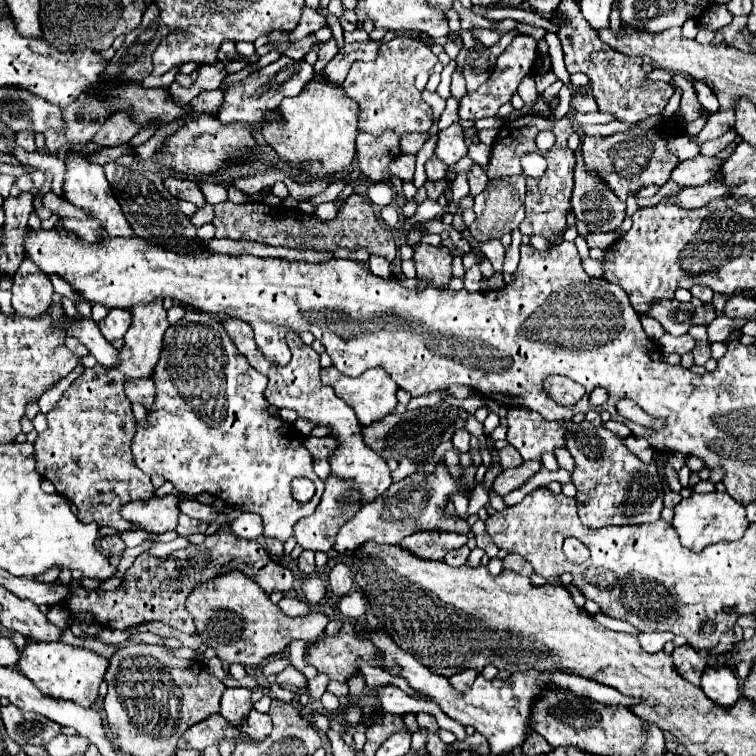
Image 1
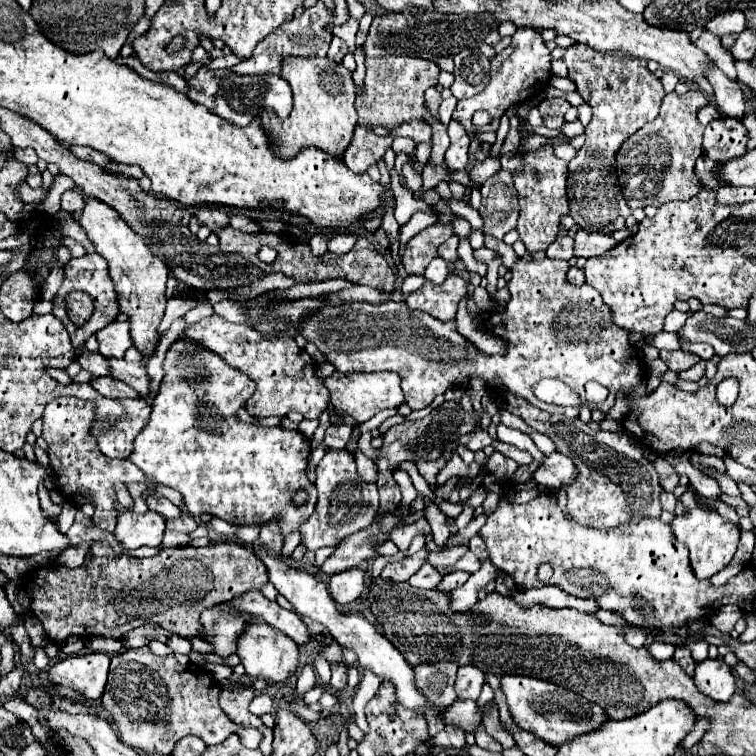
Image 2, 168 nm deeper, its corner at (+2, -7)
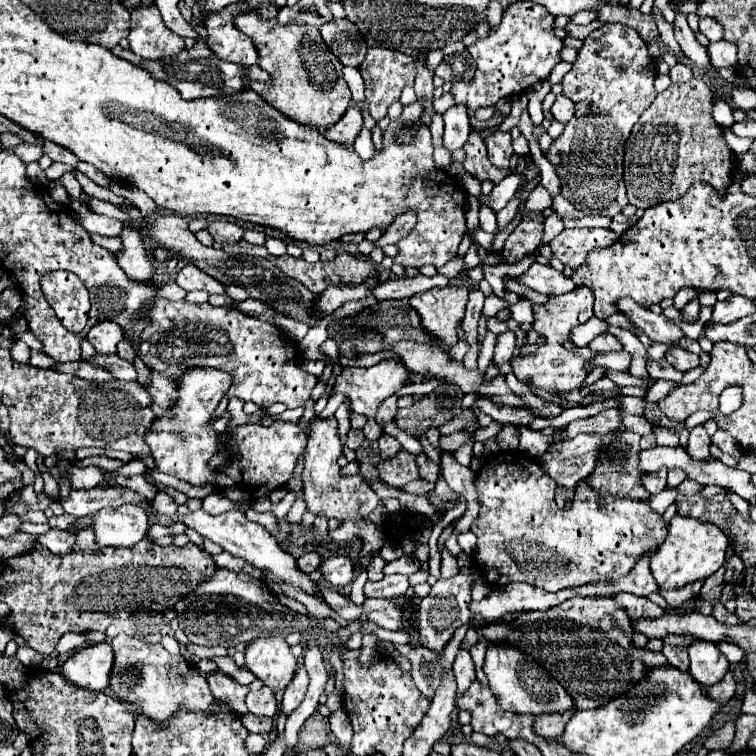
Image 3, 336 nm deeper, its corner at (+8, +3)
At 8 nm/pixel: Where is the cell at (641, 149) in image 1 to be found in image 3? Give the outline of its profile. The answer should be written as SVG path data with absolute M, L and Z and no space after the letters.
M702 77L670 85L656 95L624 145L624 183L630 205L648 209L664 201L680 199L694 181L706 181L722 195L726 193L736 167L736 157L724 143L722 131L712 119L712 103L714 93Z

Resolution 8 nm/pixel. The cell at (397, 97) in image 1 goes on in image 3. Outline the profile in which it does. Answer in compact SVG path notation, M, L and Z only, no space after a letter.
M382 47L368 49L368 53L366 53L362 65L358 67L358 71L360 71L360 75L364 77L364 83L366 83L366 103L368 103L368 113L372 115L372 119L376 119L376 121L384 119L386 113L388 113L390 103L398 101L402 89L406 85L414 83L414 79L416 79L416 65L418 65L416 57L404 55L400 51L382 49Z

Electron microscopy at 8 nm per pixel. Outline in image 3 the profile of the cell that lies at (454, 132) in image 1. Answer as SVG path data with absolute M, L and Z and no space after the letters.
M454 105L442 117L444 117L444 147L448 151L456 151L466 143L472 131L468 113L464 105Z

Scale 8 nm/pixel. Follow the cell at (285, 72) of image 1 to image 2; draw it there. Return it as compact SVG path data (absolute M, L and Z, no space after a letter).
M202 67L188 81L188 99L204 105L208 111L220 115L222 119L234 125L248 125L254 117L260 115L262 107L276 111L280 119L286 119L292 109L292 91L290 85L278 75L238 75L228 69L206 69Z

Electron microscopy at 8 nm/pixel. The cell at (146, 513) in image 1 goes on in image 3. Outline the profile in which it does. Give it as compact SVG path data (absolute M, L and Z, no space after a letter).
M138 505L100 509L94 515L96 541L102 547L132 547L148 533L148 515Z

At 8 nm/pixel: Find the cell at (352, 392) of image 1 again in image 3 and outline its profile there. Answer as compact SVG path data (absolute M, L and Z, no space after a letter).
M384 359L372 367L344 367L336 375L334 393L344 393L350 399L350 407L354 409L354 413L368 417L368 423L362 428L363 433L366 439L377 440L381 437L382 430L375 422L376 409L382 405L384 399L398 393L406 381L408 381L406 367L394 359Z

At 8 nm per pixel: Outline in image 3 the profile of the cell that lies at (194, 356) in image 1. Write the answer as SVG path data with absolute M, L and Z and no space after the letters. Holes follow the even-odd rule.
M192 367L192 369L186 369L186 371L182 373L182 377L176 381L178 401L176 401L174 405L170 405L170 409L166 411L166 417L156 417L156 419L154 419L154 423L152 423L152 425L146 429L146 433L144 433L144 443L150 447L150 453L152 453L152 457L154 457L154 463L156 463L156 469L158 469L158 471L170 473L170 475L174 475L174 477L178 477L178 479L182 479L182 481L192 483L192 485L212 485L218 495L228 497L232 503L246 503L246 505L252 505L252 503L256 503L258 499L268 497L272 491L276 491L276 489L280 489L280 487L286 485L286 481L292 477L292 471L294 471L294 467L296 467L298 457L300 457L300 455L304 453L304 449L306 449L308 437L304 435L304 431L302 431L302 427L300 427L298 423L288 423L288 421L278 421L278 419L276 419L270 427L248 427L248 425L240 425L240 427L234 427L234 429L230 429L230 431L216 433L216 429L214 429L214 425L212 425L212 415L214 415L214 411L216 411L220 399L228 393L230 385L232 385L232 375L226 373L226 371L220 371L220 369L214 369L214 367ZM216 453L226 453L228 457L226 457L226 461L224 461L222 465L210 467L210 457L214 457Z

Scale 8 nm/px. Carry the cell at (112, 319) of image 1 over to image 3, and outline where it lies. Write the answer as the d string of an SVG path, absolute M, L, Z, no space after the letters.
M100 321L88 331L86 339L94 345L94 349L98 353L110 355L110 353L116 353L116 345L122 339L122 335L124 335L124 331L120 329L118 323L114 323L114 321Z

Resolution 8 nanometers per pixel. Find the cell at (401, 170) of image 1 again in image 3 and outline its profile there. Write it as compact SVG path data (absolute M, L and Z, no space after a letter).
M364 127L360 131L360 137L356 137L356 145L354 145L354 151L364 159L372 159L374 157L374 145L372 145L372 133Z

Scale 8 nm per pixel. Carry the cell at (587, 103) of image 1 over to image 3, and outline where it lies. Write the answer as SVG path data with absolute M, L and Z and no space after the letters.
M558 95L558 97L556 97L556 103L554 103L554 107L552 107L552 115L554 115L556 121L568 123L568 121L572 119L572 115L574 115L574 105L572 105L572 101L570 101L568 97L564 97L564 95Z

